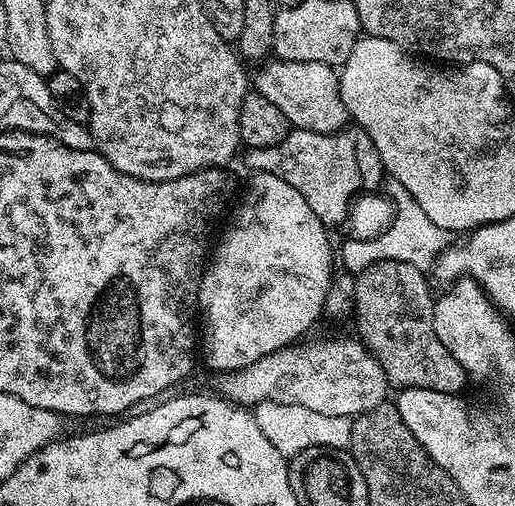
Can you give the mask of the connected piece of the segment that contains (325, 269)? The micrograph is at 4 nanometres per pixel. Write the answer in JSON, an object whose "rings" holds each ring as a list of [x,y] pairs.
{"rings":[[[259,171],[249,178],[246,192],[234,211],[234,227],[223,233],[218,248],[216,243],[198,286],[200,351],[206,354],[206,363],[214,373],[241,371],[260,361],[260,357],[297,344],[303,338],[301,335],[318,318],[323,318],[326,294],[336,267],[335,252],[334,255],[330,252],[331,232],[312,213],[308,201],[288,181],[280,181],[272,173]]]}

